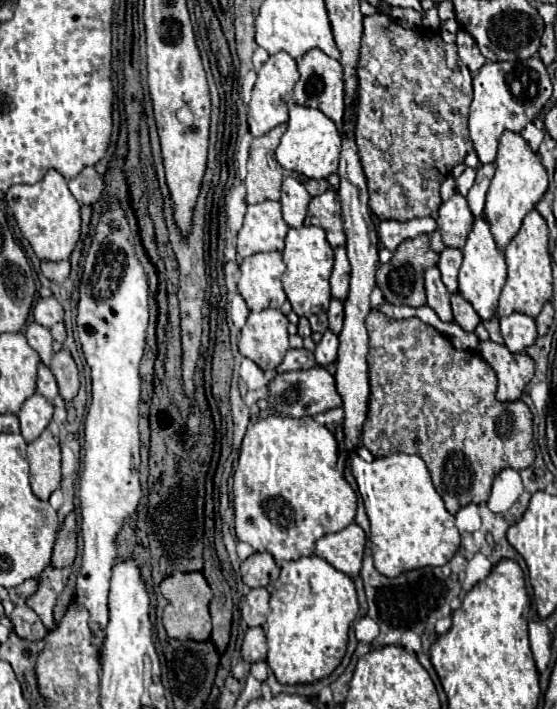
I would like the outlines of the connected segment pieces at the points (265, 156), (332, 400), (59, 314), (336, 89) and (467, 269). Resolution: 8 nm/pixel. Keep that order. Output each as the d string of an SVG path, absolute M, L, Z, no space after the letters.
M277 125L263 137L253 139L251 155L247 163L247 203L261 203L267 199L279 199L283 167L275 159L275 149L287 125Z
M311 367L305 371L289 371L283 375L273 377L273 381L269 383L269 405L283 413L283 415L291 415L291 417L305 417L305 415L317 415L317 413L325 413L329 409L341 407L341 395L337 393L337 383L333 373L329 373L325 367Z
M55 297L39 299L33 307L33 319L43 327L53 327L55 323L63 321L63 307Z
M311 49L303 57L297 59L297 67L299 67L301 79L297 81L297 85L293 89L295 103L305 105L305 107L315 107L315 109L323 111L335 125L341 125L343 123L343 111L345 111L345 99L343 99L345 97L345 87L343 87L343 67L341 67L341 63L327 57L319 49Z
M483 215L475 217L463 247L463 263L459 269L459 291L461 295L465 295L465 299L469 299L469 303L473 303L473 309L479 313L481 319L491 319L495 315L497 299L501 295L505 279L507 279L507 267L503 251L497 247L487 219Z

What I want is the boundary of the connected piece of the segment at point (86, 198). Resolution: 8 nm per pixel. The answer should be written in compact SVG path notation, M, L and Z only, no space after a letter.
M85 167L77 177L69 179L67 183L73 197L83 205L93 205L99 199L103 189L103 179L95 171L95 167Z

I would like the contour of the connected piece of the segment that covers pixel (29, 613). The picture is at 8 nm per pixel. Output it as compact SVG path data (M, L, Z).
M15 605L11 613L11 623L13 623L15 633L27 641L41 641L47 633L37 613L27 605Z

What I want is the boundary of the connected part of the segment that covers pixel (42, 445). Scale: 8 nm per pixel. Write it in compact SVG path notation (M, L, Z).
M45 429L35 441L29 443L27 459L31 465L31 489L41 501L47 501L61 483L59 439L53 437L49 429Z

